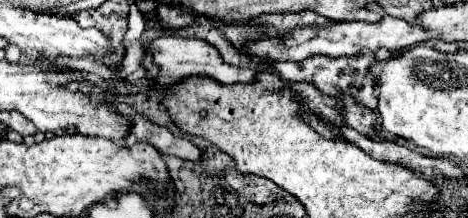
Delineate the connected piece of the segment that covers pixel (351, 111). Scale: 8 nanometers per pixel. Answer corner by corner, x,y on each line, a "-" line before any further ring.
341,97
341,103
343,103
343,117
345,117
345,123
349,127
353,127
355,131
359,131
361,135
365,137
371,137
375,139
375,111
363,107
363,105
357,105
351,97

